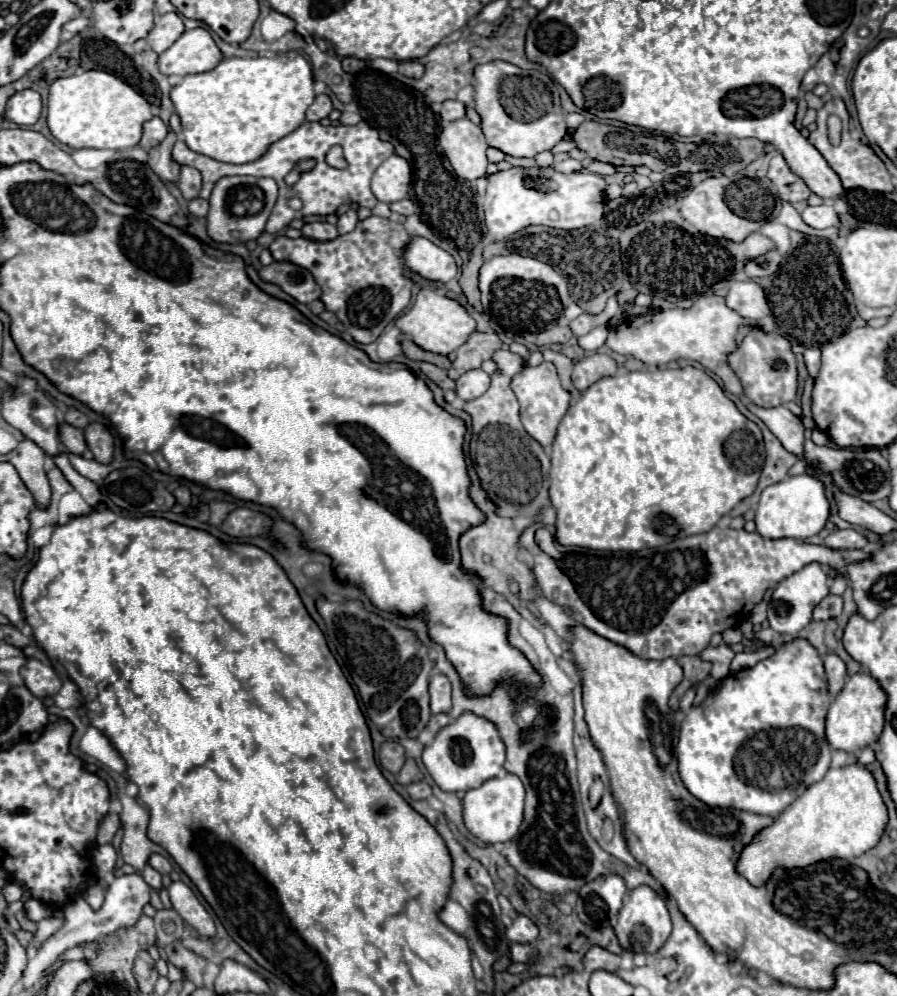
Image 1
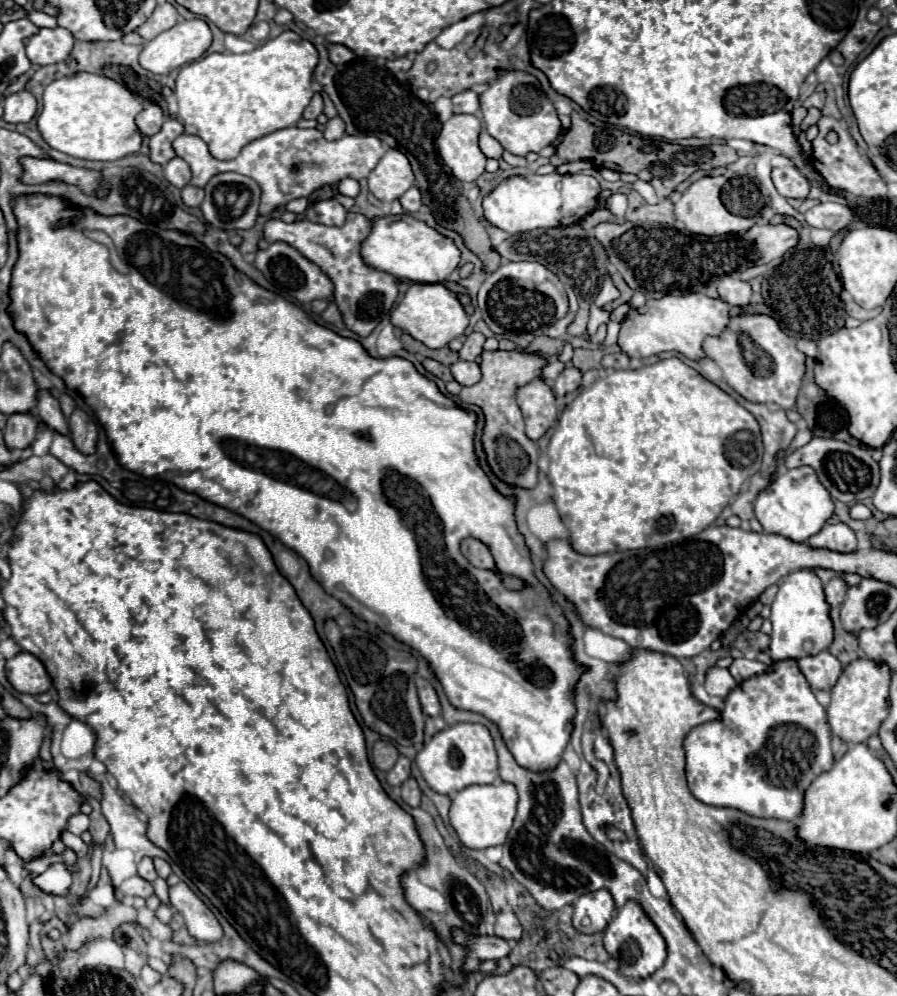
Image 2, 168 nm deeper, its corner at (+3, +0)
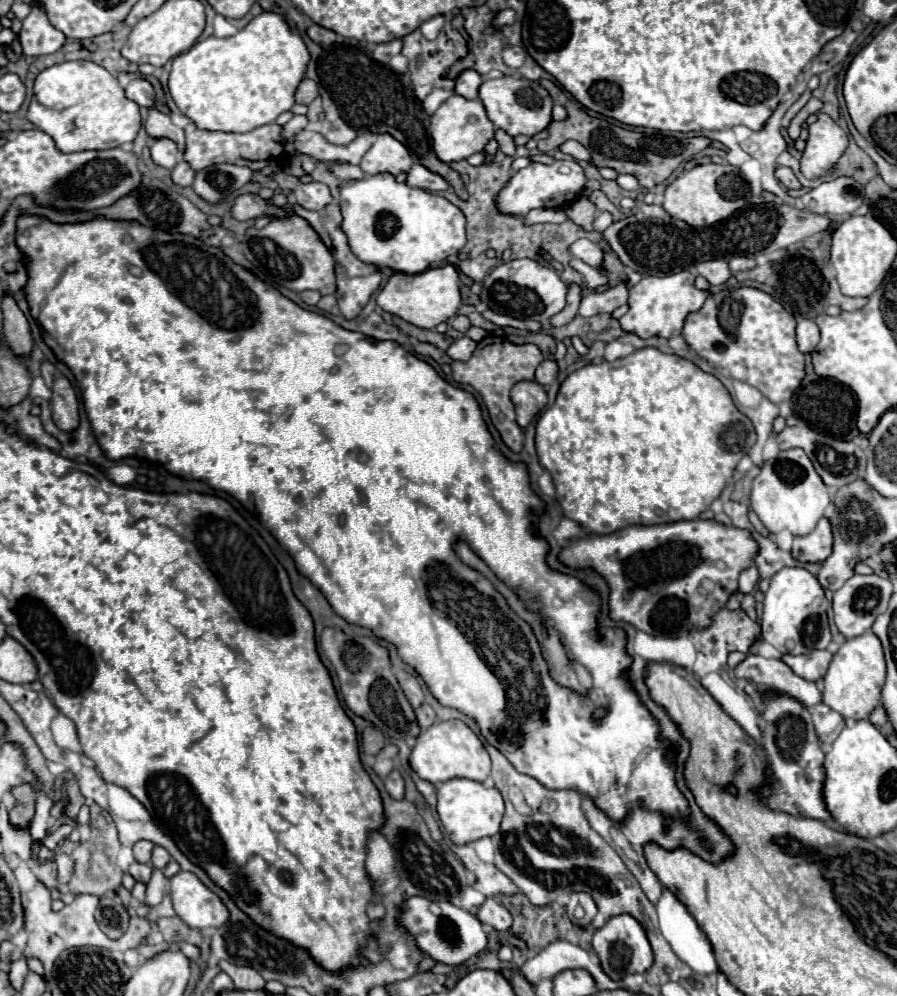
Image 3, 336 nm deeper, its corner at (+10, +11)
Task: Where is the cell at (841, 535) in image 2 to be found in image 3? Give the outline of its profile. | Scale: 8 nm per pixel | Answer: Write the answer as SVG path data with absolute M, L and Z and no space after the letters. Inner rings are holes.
M824 517L818 521L818 525L812 533L802 535L802 537L794 537L792 555L796 557L796 561L802 561L802 563L824 561L832 553L832 547L834 547L832 525Z

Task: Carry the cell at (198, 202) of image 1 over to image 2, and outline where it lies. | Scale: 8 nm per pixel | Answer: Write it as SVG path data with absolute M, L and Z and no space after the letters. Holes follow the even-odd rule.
M187 184L185 188L181 188L181 198L187 206L199 206L203 202L203 188L195 188L191 184Z

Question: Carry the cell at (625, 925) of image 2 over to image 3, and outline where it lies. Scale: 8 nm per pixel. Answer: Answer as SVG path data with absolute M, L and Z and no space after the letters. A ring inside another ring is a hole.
M628 913L616 915L616 917L608 919L604 927L596 929L596 933L594 933L594 949L596 949L598 957L600 957L604 973L608 977L612 977L612 979L624 979L624 975L628 975L628 973L644 973L654 963L652 947L648 943L644 927L640 925L640 921L636 921Z

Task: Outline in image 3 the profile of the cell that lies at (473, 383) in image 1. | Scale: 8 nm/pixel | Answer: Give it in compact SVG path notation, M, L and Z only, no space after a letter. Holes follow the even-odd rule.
M462 337L462 339L454 341L446 353L452 361L468 361L472 357L474 349L476 349L476 343L468 337Z

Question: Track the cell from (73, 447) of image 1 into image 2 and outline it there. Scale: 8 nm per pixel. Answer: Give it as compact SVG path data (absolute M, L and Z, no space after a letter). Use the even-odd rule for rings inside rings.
M41 388L37 390L37 414L53 430L57 430L61 434L69 434L67 418L63 416L59 402L55 400L55 396L49 390L41 390Z

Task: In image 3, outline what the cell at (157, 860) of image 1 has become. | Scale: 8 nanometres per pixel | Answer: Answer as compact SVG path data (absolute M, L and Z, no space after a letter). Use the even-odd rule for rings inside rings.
M154 847L154 851L152 851L152 865L154 865L156 869L164 869L168 861L170 861L168 851L162 849L162 847Z

